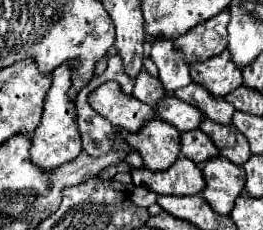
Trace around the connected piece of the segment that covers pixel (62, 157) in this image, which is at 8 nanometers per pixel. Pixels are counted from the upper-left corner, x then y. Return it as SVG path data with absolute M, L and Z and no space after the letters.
M67 61L53 71L53 85L51 85L51 91L47 93L47 97L45 97L43 119L39 123L39 129L35 129L35 133L33 133L31 161L35 161L45 171L53 171L55 167L75 159L83 151L81 133L79 133L79 125L77 125L77 105L69 97L69 91L71 91L71 85L73 85L75 63L77 61Z

